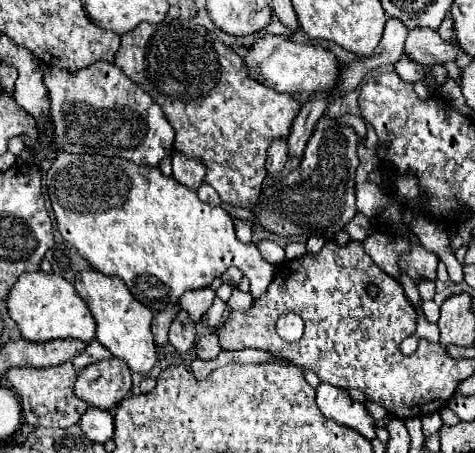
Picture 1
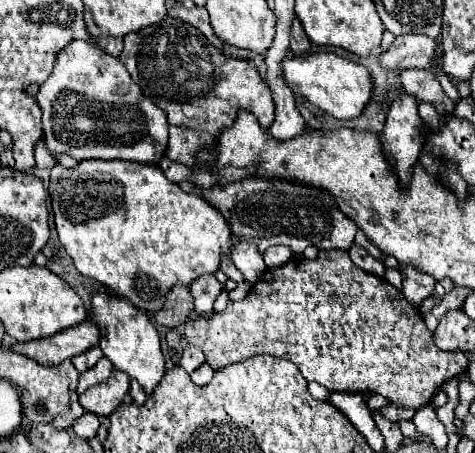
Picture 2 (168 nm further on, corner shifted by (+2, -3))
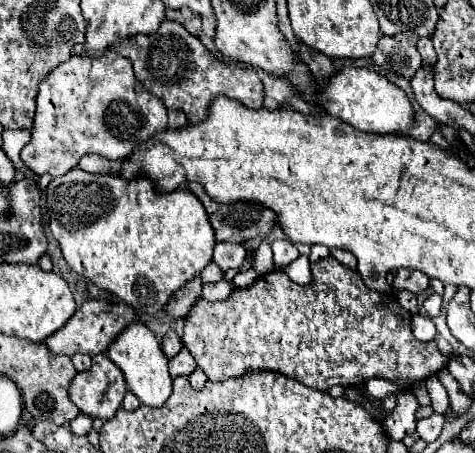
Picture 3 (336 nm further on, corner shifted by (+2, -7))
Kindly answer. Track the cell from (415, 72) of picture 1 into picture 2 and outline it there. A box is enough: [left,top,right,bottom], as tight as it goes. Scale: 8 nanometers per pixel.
[399,69,455,115]

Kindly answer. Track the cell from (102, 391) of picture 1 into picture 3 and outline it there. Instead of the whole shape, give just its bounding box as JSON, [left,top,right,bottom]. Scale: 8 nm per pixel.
[69,353,127,421]

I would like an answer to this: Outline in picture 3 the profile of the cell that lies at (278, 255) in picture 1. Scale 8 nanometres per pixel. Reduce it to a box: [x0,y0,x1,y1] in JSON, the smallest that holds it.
[271,241,299,267]

